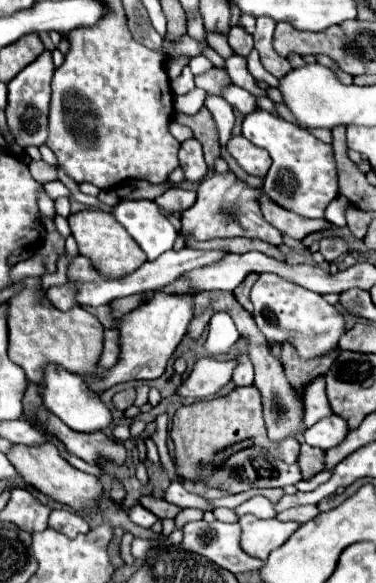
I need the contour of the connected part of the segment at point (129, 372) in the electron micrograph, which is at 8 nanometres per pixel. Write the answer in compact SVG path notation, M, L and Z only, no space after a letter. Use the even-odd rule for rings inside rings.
M158 290L152 300L148 300L142 308L132 310L124 316L120 324L120 360L114 368L106 372L102 380L94 380L96 384L90 386L90 390L96 390L98 394L106 388L128 382L128 380L152 380L162 376L168 358L184 338L188 324L194 316L194 296L198 292L190 290L184 294L168 294L164 290Z

